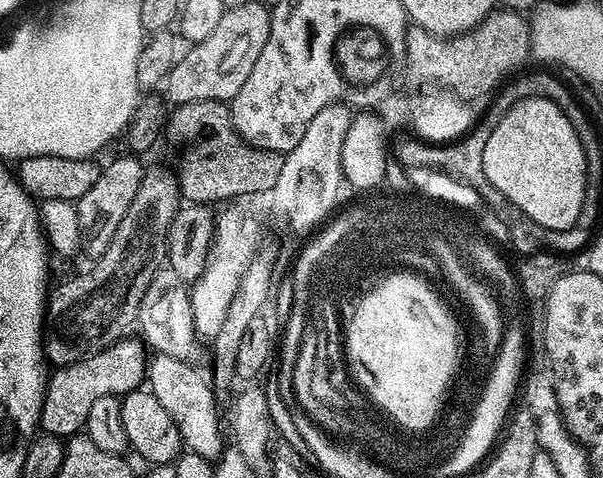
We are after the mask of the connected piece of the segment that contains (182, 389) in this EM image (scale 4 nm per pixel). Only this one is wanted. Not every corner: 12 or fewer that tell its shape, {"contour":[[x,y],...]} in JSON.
{"contour":[[158,353],[146,385],[183,448],[215,462],[226,442],[214,389],[188,361]]}

